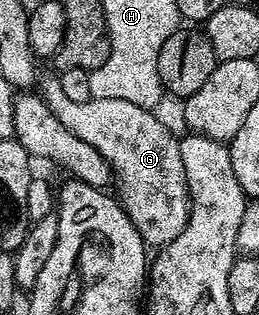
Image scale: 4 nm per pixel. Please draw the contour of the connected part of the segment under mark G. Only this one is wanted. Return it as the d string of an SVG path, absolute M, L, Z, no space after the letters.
M52 76L43 82L41 97L47 106L65 124L65 128L85 144L93 144L97 152L111 165L114 181L119 182L119 194L117 201L124 212L133 220L133 228L143 237L144 243L151 248L168 246L185 228L191 211L191 197L185 180L185 164L181 164L181 148L179 138L171 135L171 130L148 107L129 104L129 100L101 100L91 97L88 102L69 100L65 92L61 92L61 84L58 77Z

